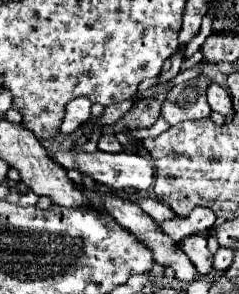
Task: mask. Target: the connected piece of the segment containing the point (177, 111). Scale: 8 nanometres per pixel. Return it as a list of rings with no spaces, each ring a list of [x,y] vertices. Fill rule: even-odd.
[[[196,77],[192,81],[180,83],[170,89],[164,105],[162,105],[162,117],[170,123],[182,123],[182,121],[194,121],[204,119],[210,115],[210,105],[206,101],[206,85],[212,83],[210,77]]]

